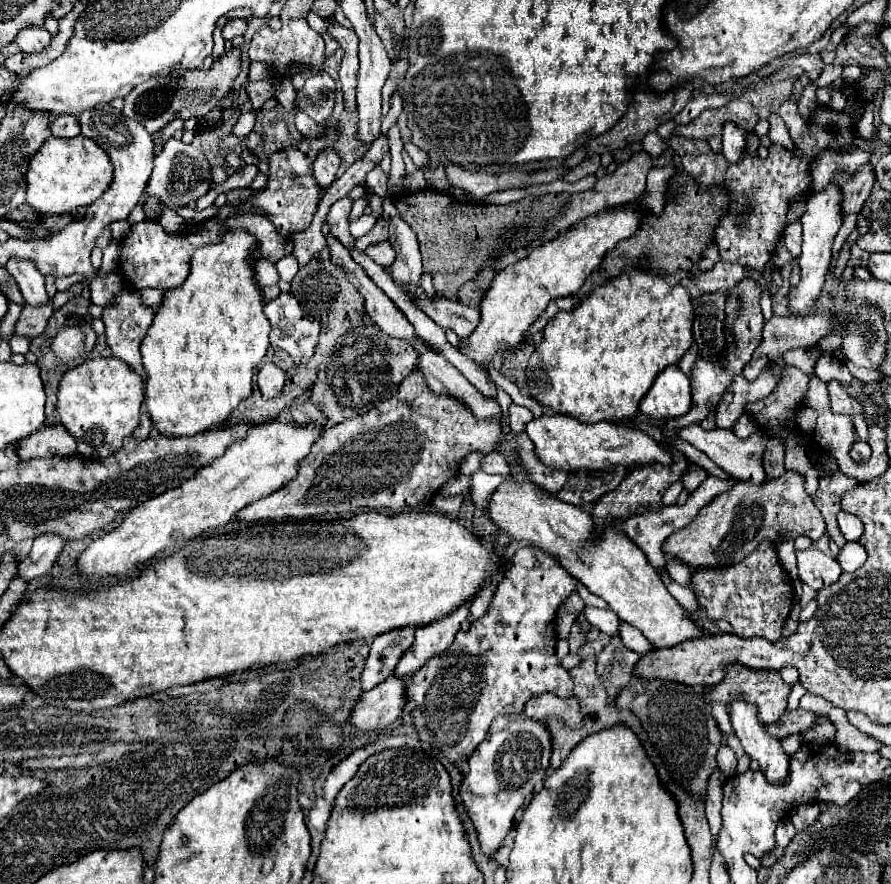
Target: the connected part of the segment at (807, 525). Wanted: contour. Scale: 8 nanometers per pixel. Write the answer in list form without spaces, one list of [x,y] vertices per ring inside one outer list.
[[[786,471],[782,477],[764,485],[738,481],[730,491],[720,493],[714,501],[710,501],[710,505],[702,507],[690,525],[682,527],[678,533],[672,533],[664,541],[664,549],[686,561],[692,569],[726,567],[740,563],[756,549],[756,545],[760,545],[760,541],[768,539],[774,543],[780,533],[786,533],[788,537],[806,533],[812,541],[816,541],[824,535],[824,531],[824,519],[804,491],[804,477],[794,471]]]

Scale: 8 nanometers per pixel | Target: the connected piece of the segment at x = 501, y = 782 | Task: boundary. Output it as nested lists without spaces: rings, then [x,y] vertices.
[[[498,717],[490,725],[486,741],[470,755],[470,769],[460,787],[460,799],[466,805],[480,837],[482,851],[490,855],[498,851],[500,843],[514,825],[516,811],[532,797],[536,785],[542,787],[550,761],[552,745],[546,725],[530,721],[528,717]]]

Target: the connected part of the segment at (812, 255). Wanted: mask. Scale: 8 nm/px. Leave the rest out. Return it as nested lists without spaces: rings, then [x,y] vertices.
[[[830,183],[826,189],[822,191],[814,191],[808,197],[808,209],[802,215],[802,229],[804,229],[804,243],[802,243],[802,255],[800,255],[800,285],[792,287],[788,293],[790,299],[790,309],[792,311],[806,311],[808,307],[812,307],[818,297],[820,291],[824,287],[824,279],[828,273],[828,265],[832,259],[832,241],[838,233],[838,229],[842,227],[842,189],[838,183]]]

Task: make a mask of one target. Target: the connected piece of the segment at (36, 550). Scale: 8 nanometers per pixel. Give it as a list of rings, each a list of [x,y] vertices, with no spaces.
[[[46,533],[46,537],[36,537],[30,555],[18,565],[18,577],[24,581],[32,581],[46,575],[60,557],[64,545],[66,541],[62,541],[62,537],[54,537],[54,533]]]

